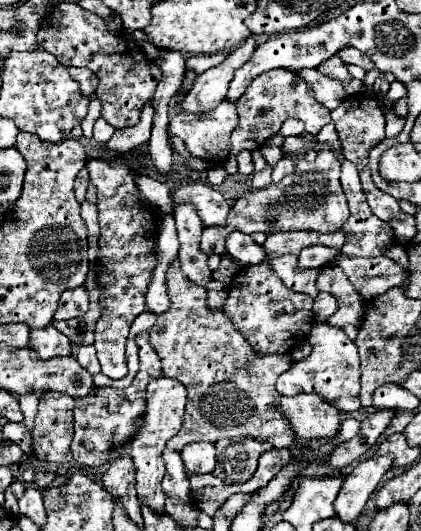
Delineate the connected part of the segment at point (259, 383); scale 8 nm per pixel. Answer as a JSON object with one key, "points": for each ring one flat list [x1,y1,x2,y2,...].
{"points":[[179,258,169,264,165,282,171,304,149,330,149,340,161,358,163,376,179,380,181,374,189,392,183,430,179,430,167,446,179,452,191,442,217,442,219,438,249,434,259,442,271,442,275,448,289,448,295,434,287,418,283,418,273,404,279,400,275,382,291,368,291,356,269,354,267,358,255,358,251,346,247,346,235,326,227,322,223,310,207,308,207,290,189,282]]}

